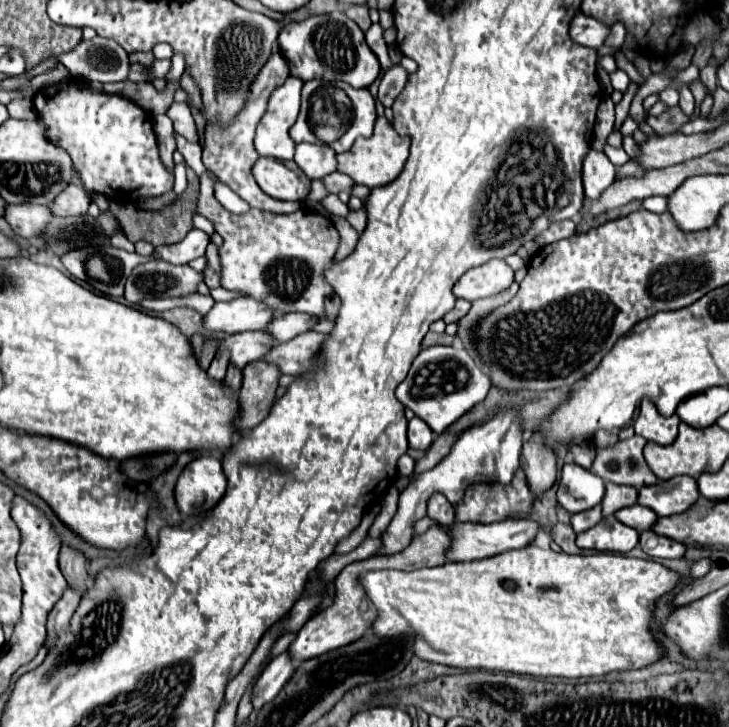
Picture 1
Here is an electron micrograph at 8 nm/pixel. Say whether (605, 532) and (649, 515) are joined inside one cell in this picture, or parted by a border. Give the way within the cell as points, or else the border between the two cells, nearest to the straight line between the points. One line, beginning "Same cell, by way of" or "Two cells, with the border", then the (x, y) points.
Two cells, with the border (614, 514), (614, 517), (616, 517), (618, 521), (621, 521), (624, 525), (634, 528), (636, 529), (636, 531), (640, 532)

